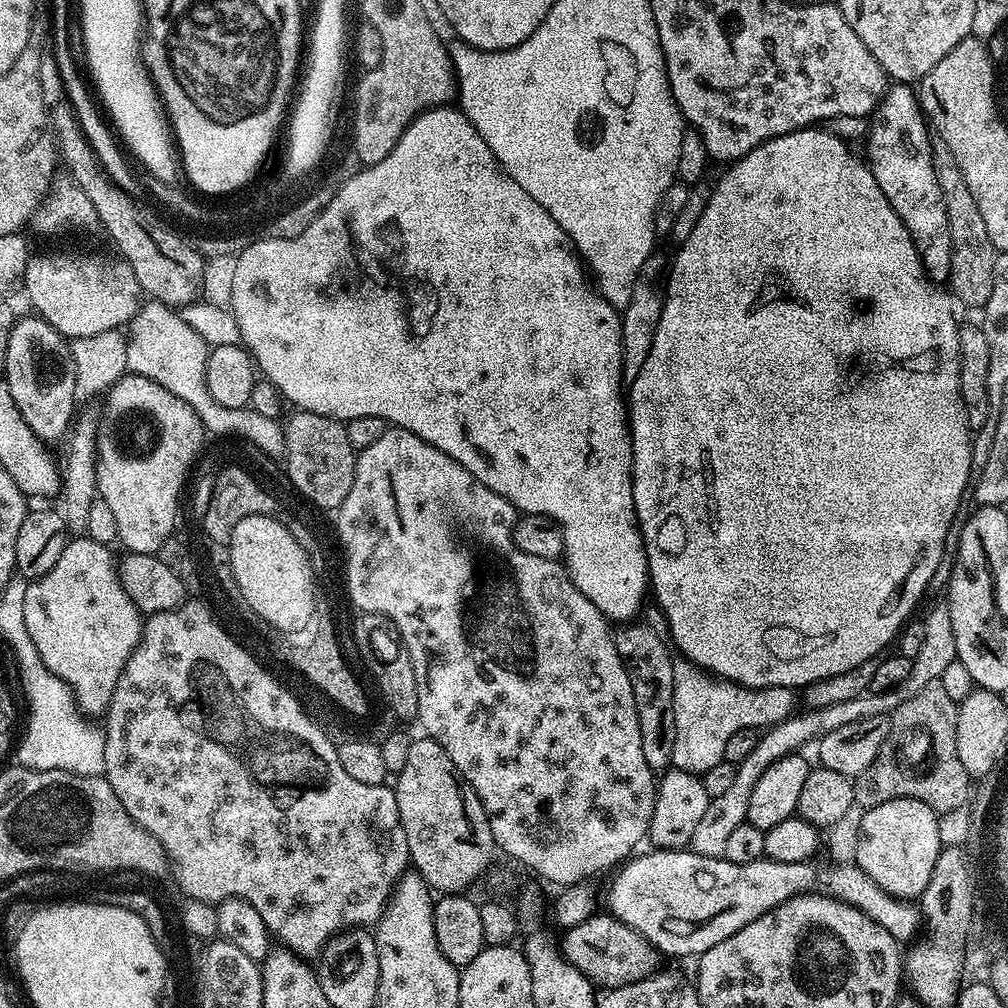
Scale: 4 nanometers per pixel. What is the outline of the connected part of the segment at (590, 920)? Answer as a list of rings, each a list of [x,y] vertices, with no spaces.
[[[593,914],[586,918],[584,922],[567,929],[563,933],[564,941],[559,941],[558,944],[559,955],[563,956],[571,967],[576,967],[586,979],[592,981],[593,985],[599,986],[604,990],[621,988],[623,984],[633,984],[635,980],[646,979],[655,973],[658,968],[656,966],[658,953],[654,945],[645,936],[635,932],[633,928],[615,920],[611,914],[603,915]]]

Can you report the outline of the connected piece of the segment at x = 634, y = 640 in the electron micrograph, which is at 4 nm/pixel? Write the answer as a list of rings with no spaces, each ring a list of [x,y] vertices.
[[[648,622],[636,623],[621,623],[612,633],[612,641],[630,678],[630,690],[634,690],[638,730],[642,730],[642,755],[653,773],[660,774],[671,765],[674,750],[674,656],[666,640],[659,637]]]

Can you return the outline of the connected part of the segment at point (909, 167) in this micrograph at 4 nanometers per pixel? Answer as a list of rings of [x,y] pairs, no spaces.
[[[897,83],[889,87],[884,93],[884,99],[880,101],[880,107],[876,109],[870,120],[866,137],[866,144],[868,144],[866,163],[872,169],[874,182],[878,182],[878,190],[886,194],[890,206],[898,214],[898,218],[902,218],[906,230],[912,235],[920,257],[924,260],[924,266],[928,269],[928,275],[937,282],[944,282],[952,275],[952,243],[950,222],[946,218],[946,202],[942,198],[942,186],[938,184],[938,174],[934,172],[932,141],[930,125],[920,106],[917,93],[907,84]]]

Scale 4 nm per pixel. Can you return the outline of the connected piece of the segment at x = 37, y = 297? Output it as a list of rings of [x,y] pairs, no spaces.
[[[44,252],[41,256],[36,254],[29,255],[28,265],[26,266],[25,280],[23,291],[28,291],[28,300],[33,304],[35,311],[42,319],[54,326],[54,330],[58,330],[60,335],[67,338],[69,341],[77,340],[78,338],[90,338],[94,334],[102,334],[103,332],[114,332],[123,329],[125,325],[131,321],[136,315],[142,303],[142,293],[140,291],[140,283],[138,278],[134,278],[134,270],[130,270],[130,266],[119,255],[111,254],[112,256],[103,256],[100,252]]]

